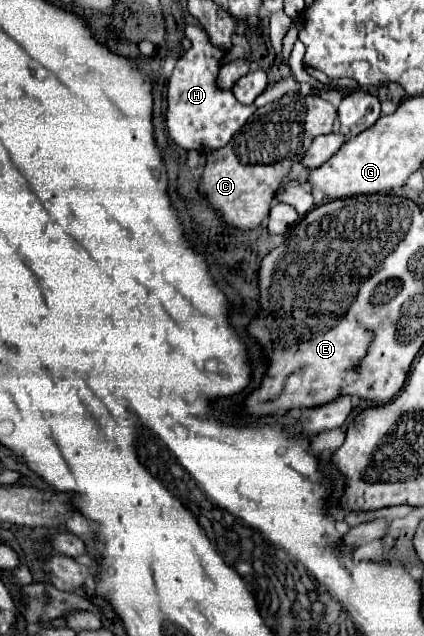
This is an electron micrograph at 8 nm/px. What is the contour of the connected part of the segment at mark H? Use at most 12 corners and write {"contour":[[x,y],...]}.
{"contour":[[198,25],[168,83],[166,125],[212,151],[254,113],[216,85],[224,51]]}

